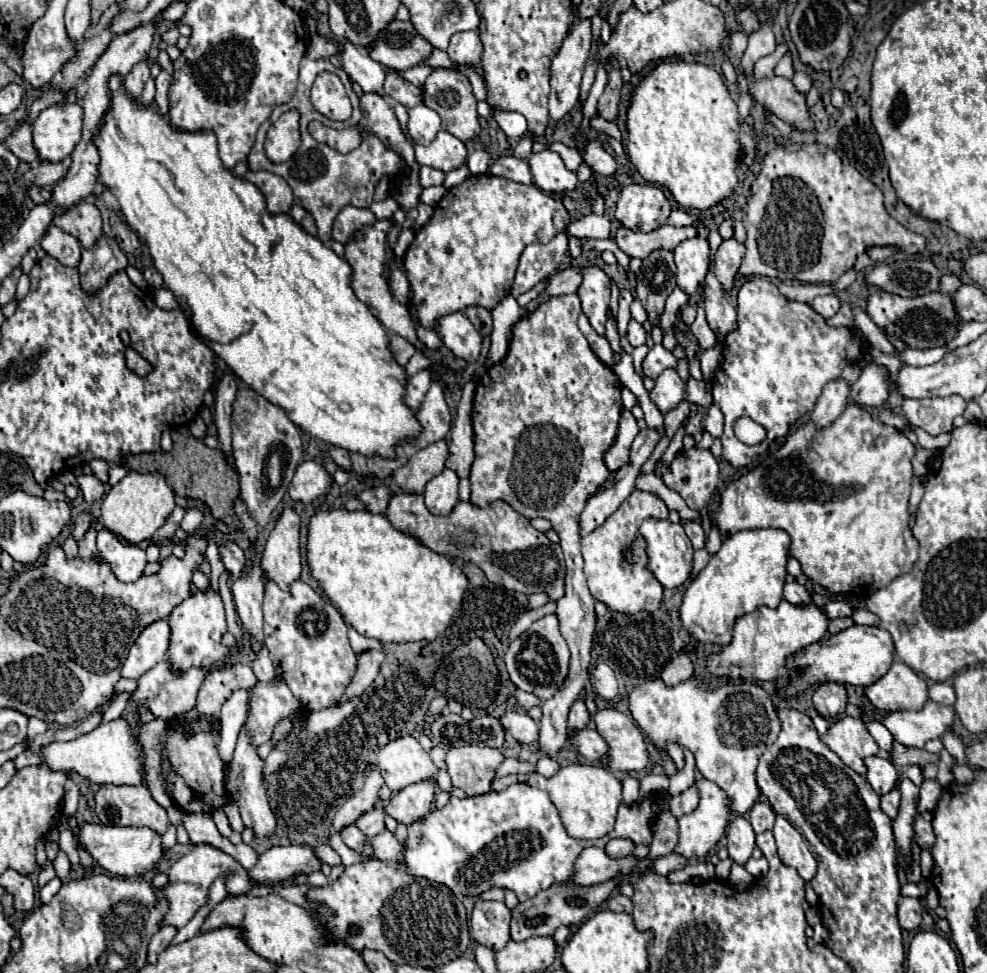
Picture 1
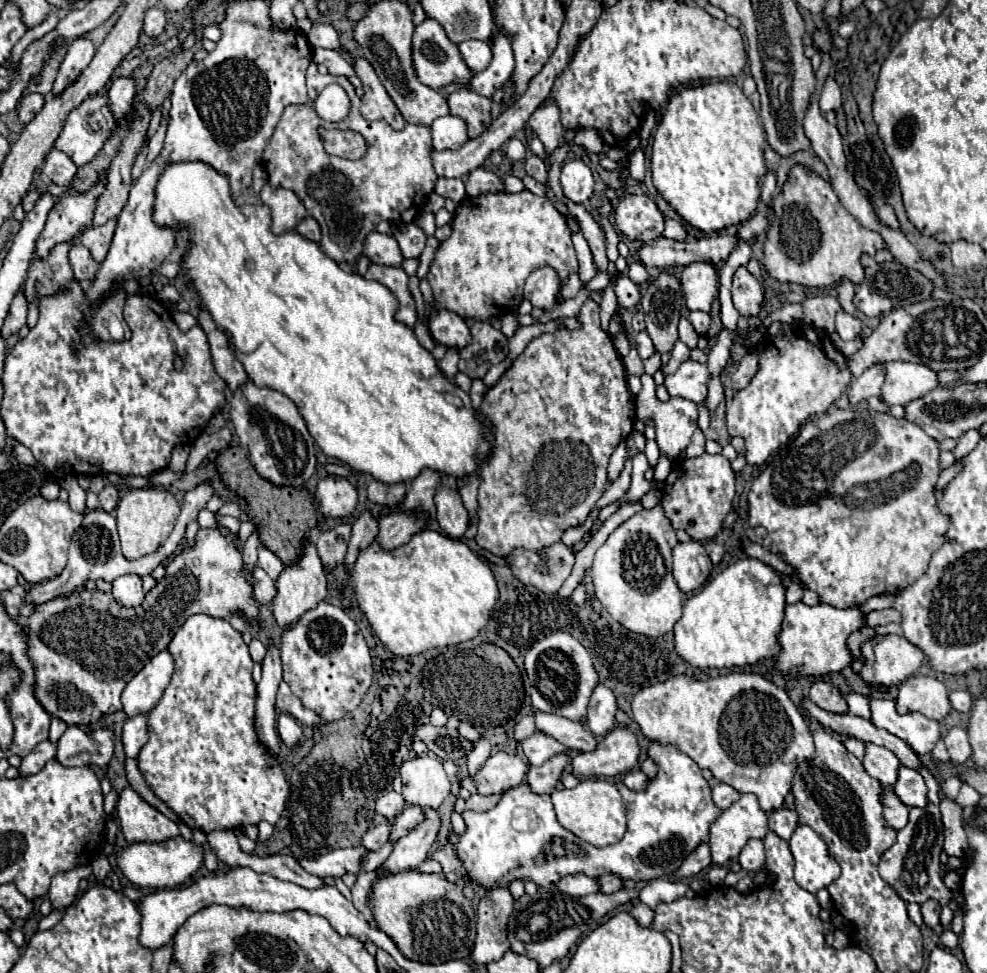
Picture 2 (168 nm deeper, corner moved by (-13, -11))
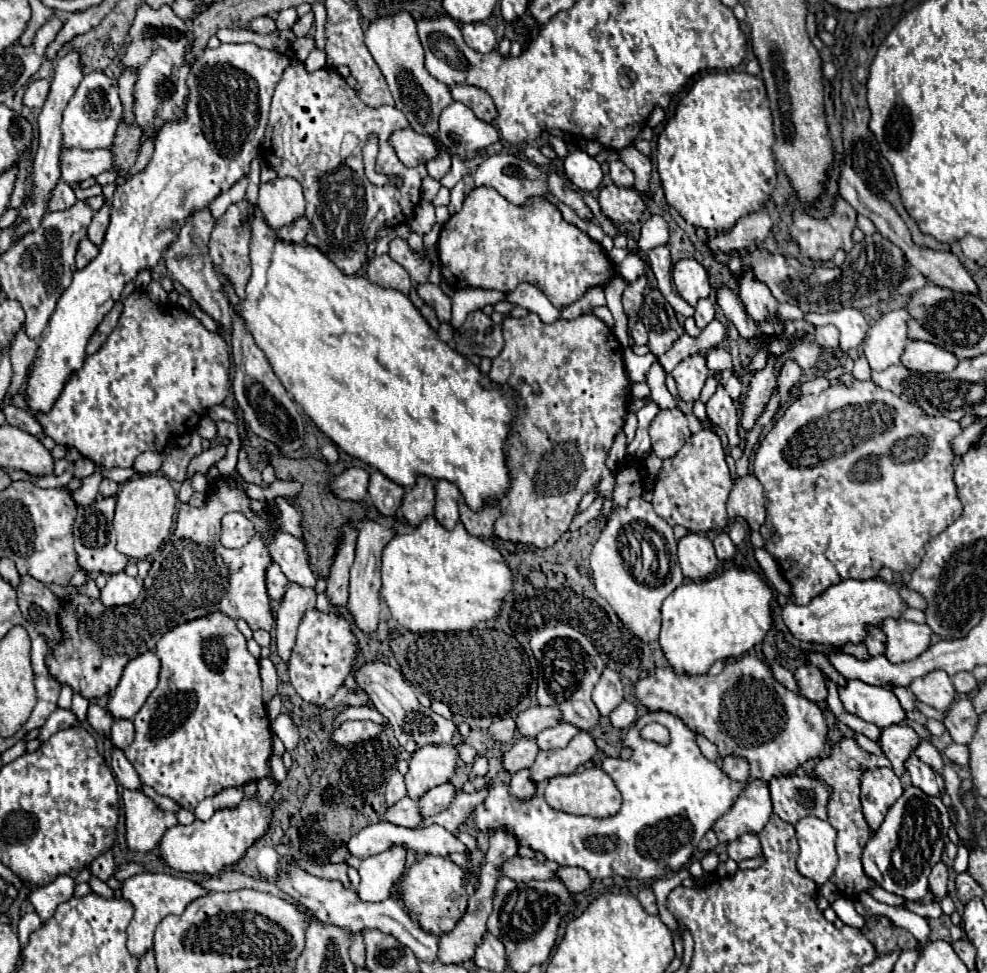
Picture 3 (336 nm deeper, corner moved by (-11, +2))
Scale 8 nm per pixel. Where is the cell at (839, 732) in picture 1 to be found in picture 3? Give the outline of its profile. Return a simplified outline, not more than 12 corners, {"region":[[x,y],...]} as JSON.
{"region":[[909,725],[883,729],[879,745],[897,777],[921,743]]}

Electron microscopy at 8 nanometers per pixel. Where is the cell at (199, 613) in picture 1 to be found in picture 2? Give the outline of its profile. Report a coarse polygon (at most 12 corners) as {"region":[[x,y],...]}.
{"region":[[195,614],[149,712],[147,784],[205,834],[275,824],[253,660]]}

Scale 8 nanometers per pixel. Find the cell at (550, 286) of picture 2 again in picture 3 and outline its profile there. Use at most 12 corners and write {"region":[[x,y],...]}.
{"region":[[521,283],[505,297],[515,307],[539,315],[543,323],[555,323],[561,311],[543,291]]}

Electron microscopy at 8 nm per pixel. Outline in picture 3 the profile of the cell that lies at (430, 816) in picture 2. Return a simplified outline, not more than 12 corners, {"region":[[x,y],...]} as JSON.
{"region":[[401,847],[361,861],[359,901],[391,897],[403,873]]}

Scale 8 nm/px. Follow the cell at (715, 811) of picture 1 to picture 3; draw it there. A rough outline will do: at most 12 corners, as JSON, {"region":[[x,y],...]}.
{"region":[[761,779],[715,821],[721,843],[759,833],[771,817],[769,787]]}

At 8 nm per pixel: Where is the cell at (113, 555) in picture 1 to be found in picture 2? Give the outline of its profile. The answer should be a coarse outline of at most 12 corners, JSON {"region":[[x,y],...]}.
{"region":[[141,576],[113,580],[113,596],[123,606],[139,606],[145,598]]}

